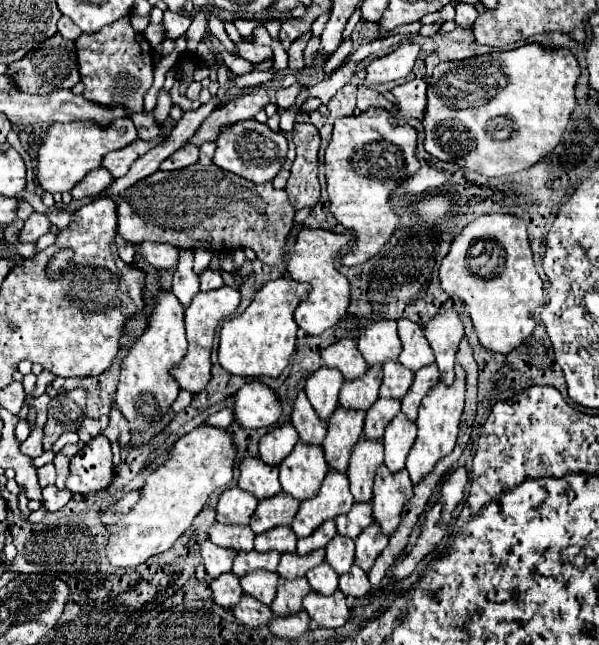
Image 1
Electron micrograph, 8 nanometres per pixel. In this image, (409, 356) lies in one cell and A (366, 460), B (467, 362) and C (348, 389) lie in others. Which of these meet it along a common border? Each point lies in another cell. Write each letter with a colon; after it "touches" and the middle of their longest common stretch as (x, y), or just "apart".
A: apart
B: apart
C: apart

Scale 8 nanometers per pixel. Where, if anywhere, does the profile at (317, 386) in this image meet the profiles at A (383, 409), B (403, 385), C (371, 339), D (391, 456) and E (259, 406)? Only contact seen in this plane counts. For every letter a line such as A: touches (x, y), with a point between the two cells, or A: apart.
A: apart
B: apart
C: apart
D: apart
E: apart

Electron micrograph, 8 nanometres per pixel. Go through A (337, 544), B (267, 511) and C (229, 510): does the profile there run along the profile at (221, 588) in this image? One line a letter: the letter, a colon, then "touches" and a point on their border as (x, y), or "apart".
A: apart
B: apart
C: apart

